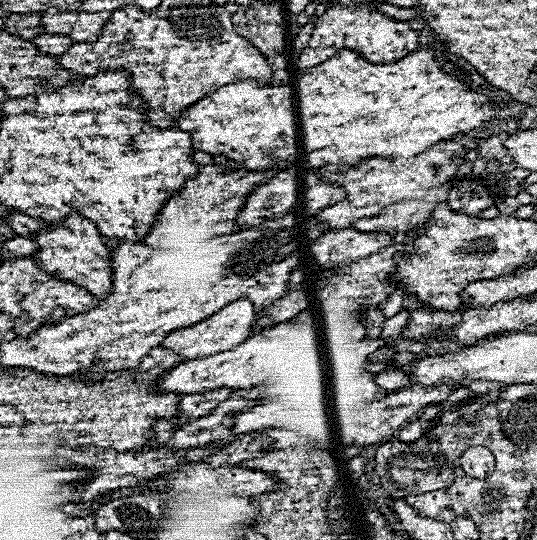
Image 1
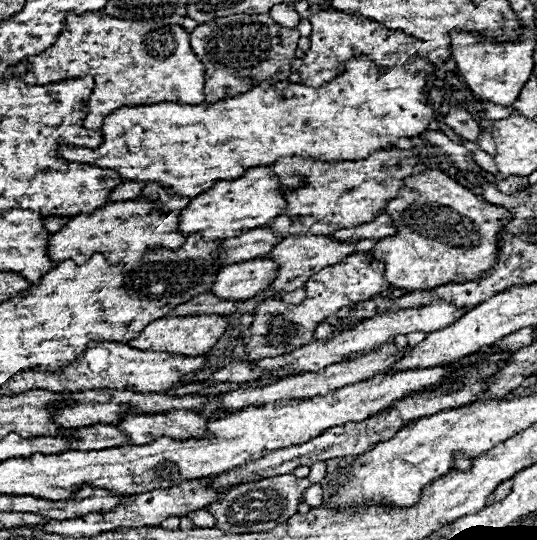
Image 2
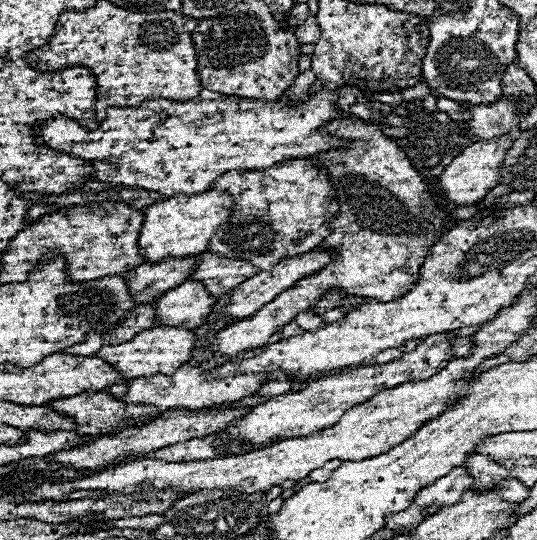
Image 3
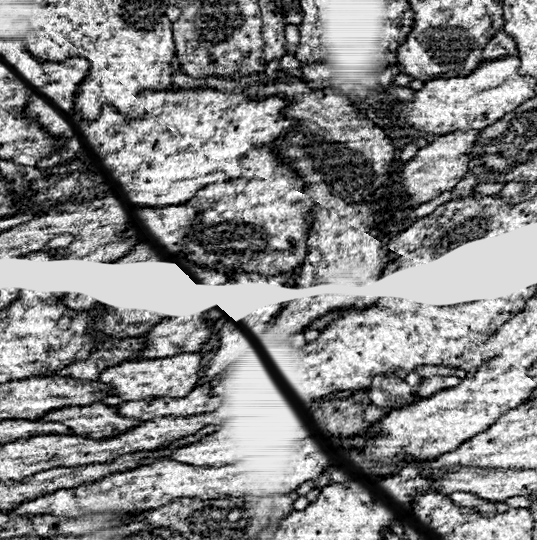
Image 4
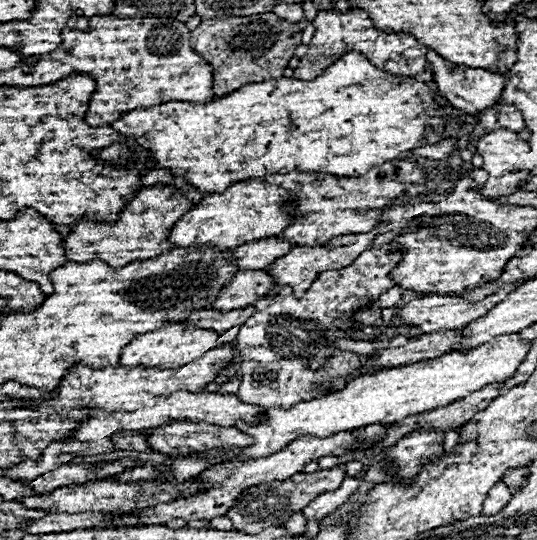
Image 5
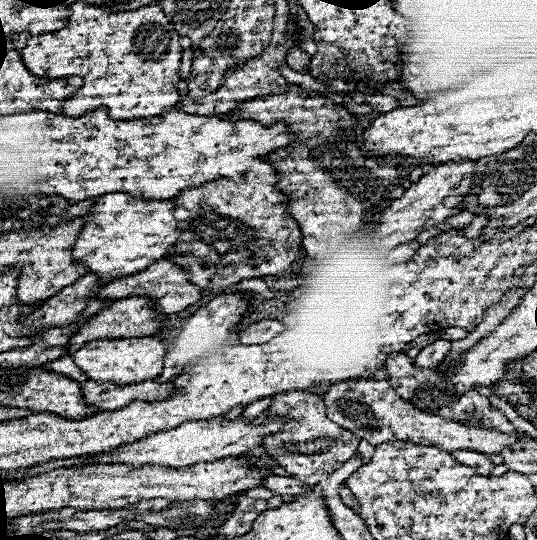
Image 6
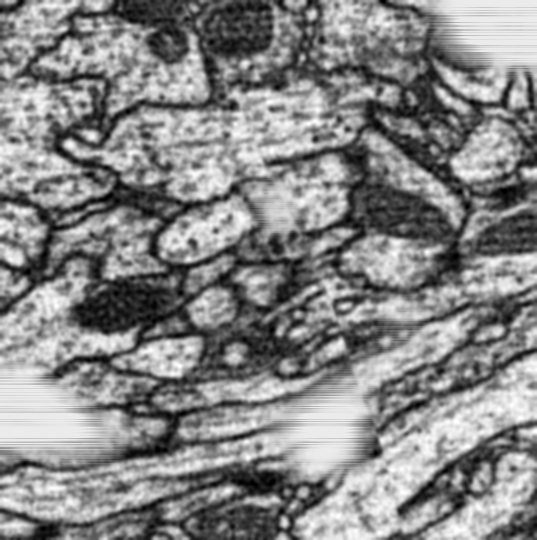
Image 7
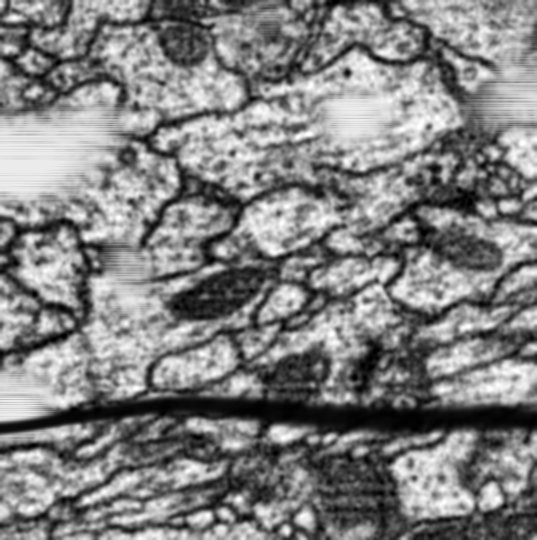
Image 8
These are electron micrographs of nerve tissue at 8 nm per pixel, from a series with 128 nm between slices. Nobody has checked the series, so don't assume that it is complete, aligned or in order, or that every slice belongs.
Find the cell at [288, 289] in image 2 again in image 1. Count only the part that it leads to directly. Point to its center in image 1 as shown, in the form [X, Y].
[339, 248]

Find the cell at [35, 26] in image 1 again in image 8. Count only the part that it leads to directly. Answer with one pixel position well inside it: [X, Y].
[6, 40]

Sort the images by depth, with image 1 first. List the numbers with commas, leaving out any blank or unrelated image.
1, 8, 5, 2, 7, 3, 4, 6

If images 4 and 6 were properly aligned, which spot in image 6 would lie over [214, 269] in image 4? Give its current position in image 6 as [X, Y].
[222, 268]

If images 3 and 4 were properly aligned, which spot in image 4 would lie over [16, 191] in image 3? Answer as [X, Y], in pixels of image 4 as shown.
[33, 181]

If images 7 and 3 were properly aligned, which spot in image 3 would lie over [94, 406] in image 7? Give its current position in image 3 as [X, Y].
[90, 396]

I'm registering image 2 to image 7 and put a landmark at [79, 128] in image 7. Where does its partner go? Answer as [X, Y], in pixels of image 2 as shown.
[64, 127]

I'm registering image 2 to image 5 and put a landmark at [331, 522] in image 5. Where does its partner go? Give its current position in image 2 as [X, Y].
[330, 521]

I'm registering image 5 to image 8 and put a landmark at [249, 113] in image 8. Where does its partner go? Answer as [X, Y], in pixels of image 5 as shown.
[231, 101]

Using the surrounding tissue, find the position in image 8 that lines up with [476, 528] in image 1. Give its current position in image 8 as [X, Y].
[500, 510]

